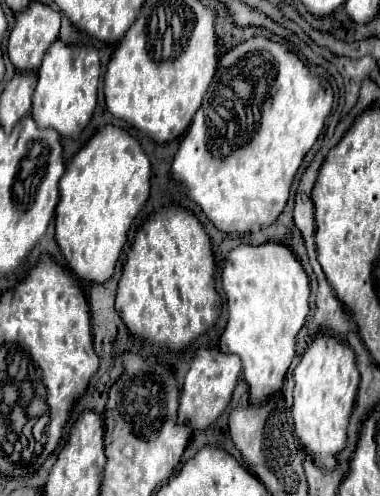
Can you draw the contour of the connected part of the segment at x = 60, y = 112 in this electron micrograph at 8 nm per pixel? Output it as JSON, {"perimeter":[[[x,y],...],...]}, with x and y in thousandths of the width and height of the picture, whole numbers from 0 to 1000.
{"perimeter":[[[147,81],[116,109],[84,202],[84,238],[111,258],[142,258],[163,278],[200,282],[237,246],[258,202],[263,121],[253,97],[174,93]]]}

